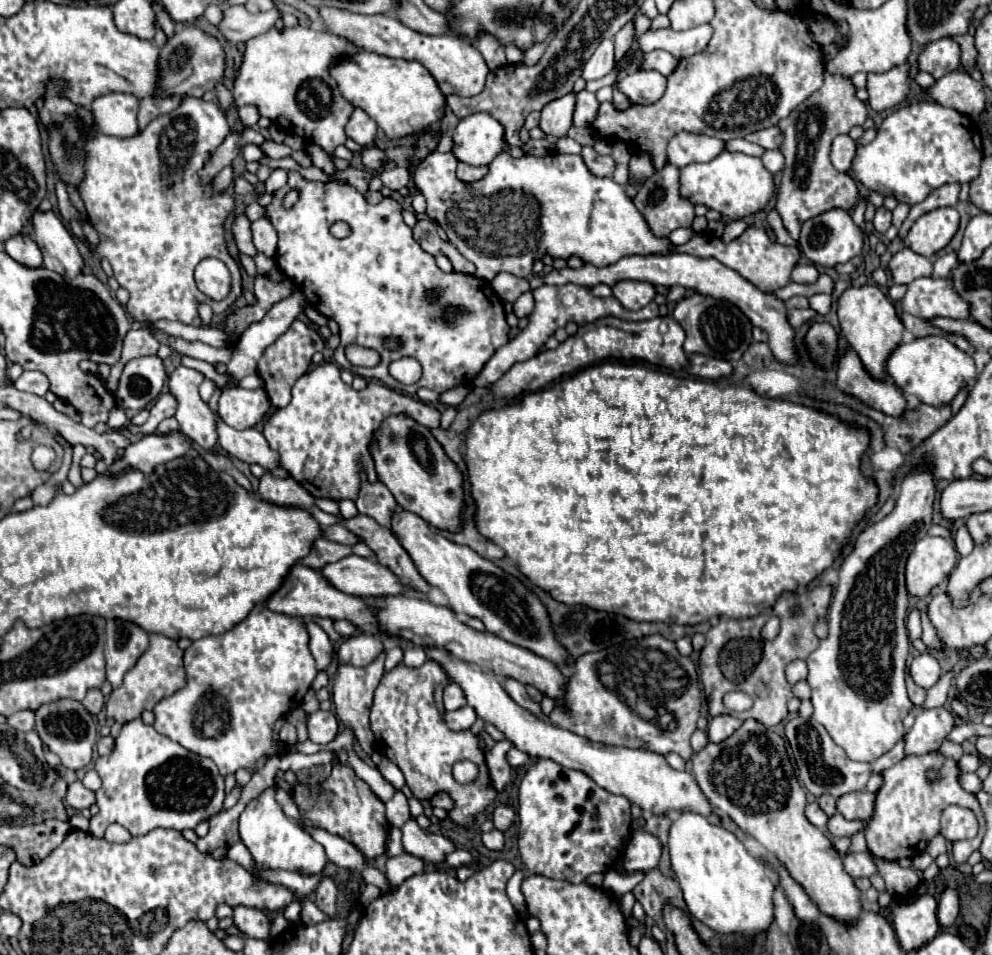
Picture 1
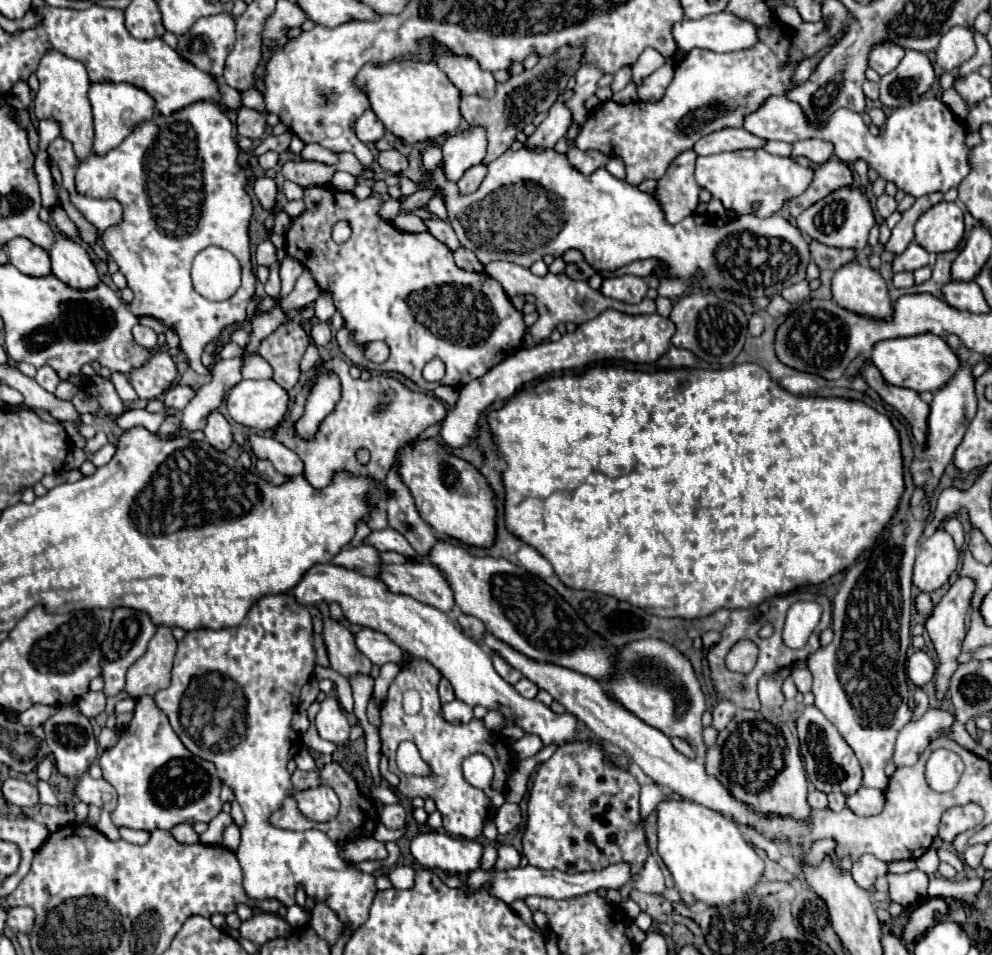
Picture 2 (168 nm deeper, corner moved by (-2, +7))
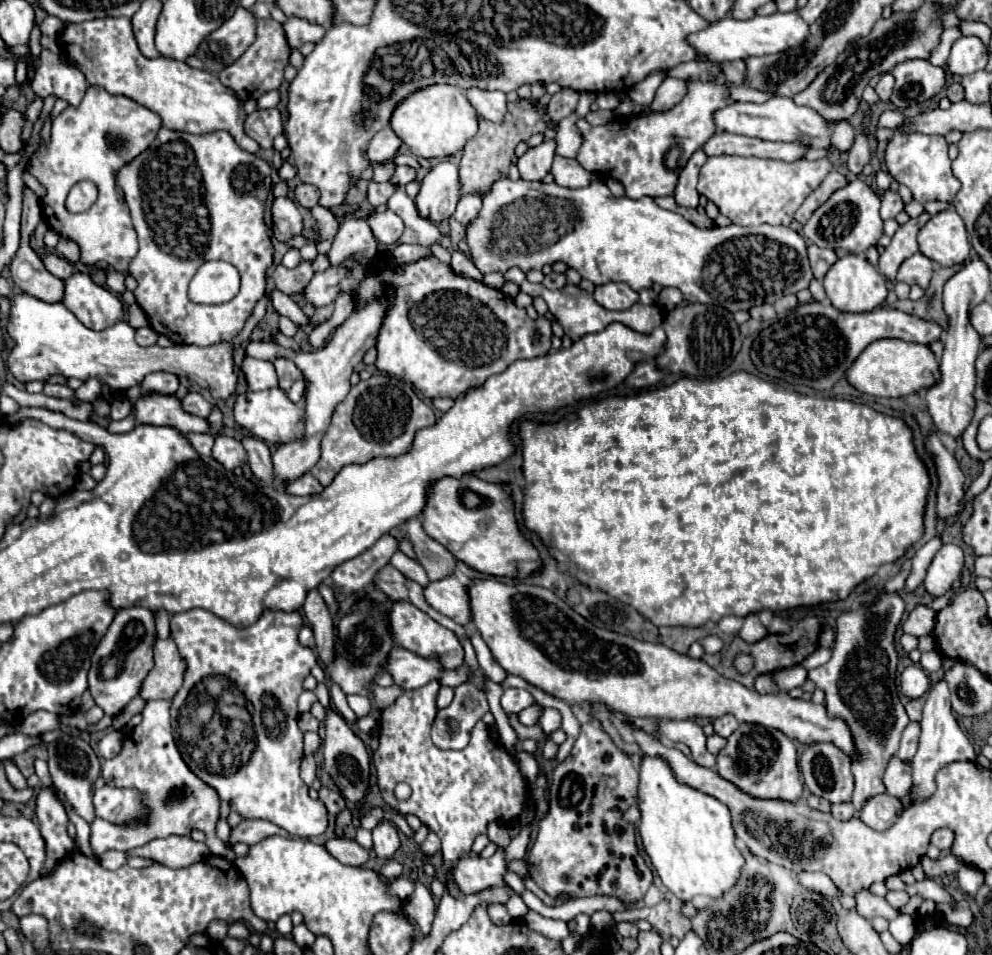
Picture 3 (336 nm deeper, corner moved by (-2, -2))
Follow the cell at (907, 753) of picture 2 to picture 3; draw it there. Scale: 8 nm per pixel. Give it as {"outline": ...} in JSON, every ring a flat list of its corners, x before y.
{"outline":[[893,755,889,759,889,765,887,765,887,771,885,771,885,787,887,787,887,793,893,795,893,797,905,797,913,785,913,769,911,769,911,763,909,761,903,761,899,759,897,755]]}

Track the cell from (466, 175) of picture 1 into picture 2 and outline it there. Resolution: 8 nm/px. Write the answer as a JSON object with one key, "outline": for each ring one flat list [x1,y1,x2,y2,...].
{"outline":[[477,164,477,166,469,168,469,170,463,174,463,178,457,182,459,192,465,194,465,196,471,194,471,192,475,192,475,190,479,188,479,184,483,182,485,174,487,174,487,166,483,166,483,164]]}

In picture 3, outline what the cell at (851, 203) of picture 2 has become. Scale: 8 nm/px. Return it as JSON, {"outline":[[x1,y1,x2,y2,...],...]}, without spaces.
{"outline":[[861,179,851,181,847,187,837,189,803,225,803,235,819,245,829,249,841,249,845,253,863,255,877,239,883,235,883,219,879,217,879,197,869,189,867,183]]}

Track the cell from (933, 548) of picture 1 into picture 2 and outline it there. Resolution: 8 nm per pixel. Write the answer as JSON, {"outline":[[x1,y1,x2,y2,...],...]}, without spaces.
{"outline":[[939,528,931,538,921,542,919,556,913,568,913,584,921,592,933,592,941,588,957,570,959,552,953,538]]}

